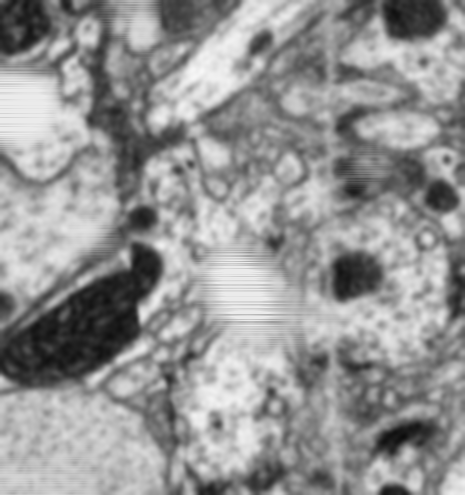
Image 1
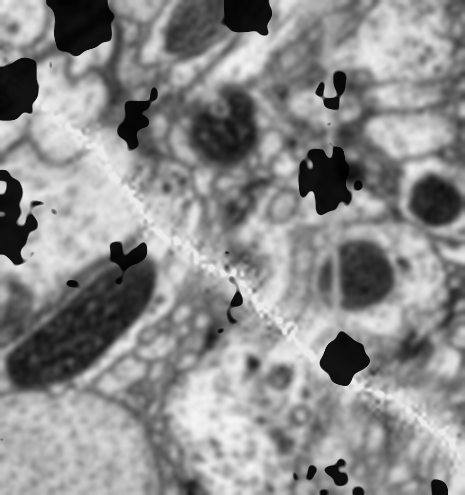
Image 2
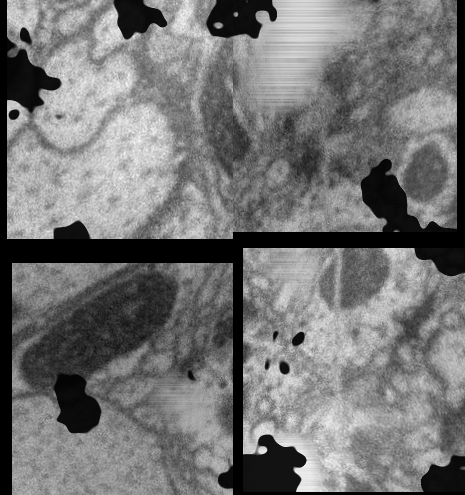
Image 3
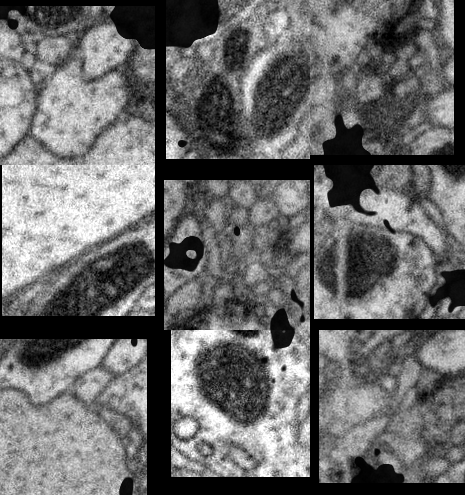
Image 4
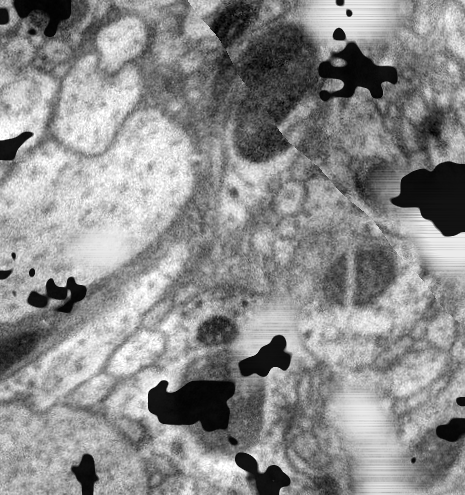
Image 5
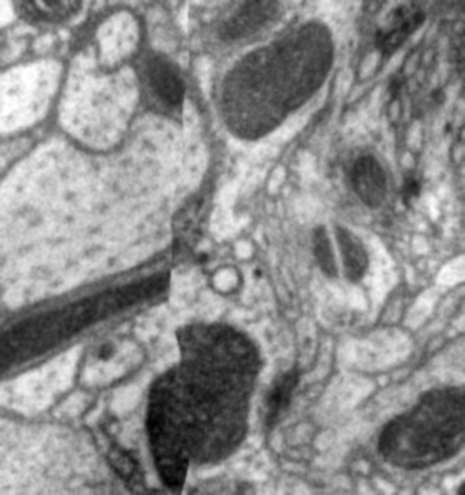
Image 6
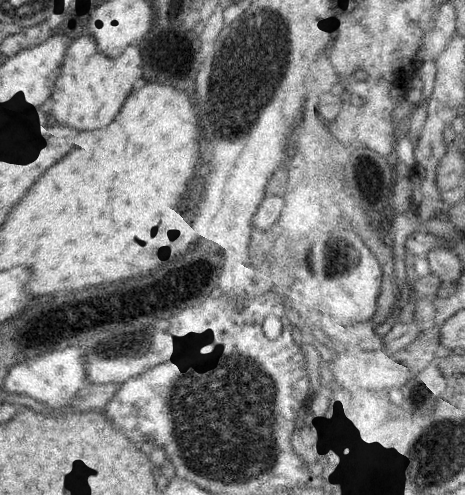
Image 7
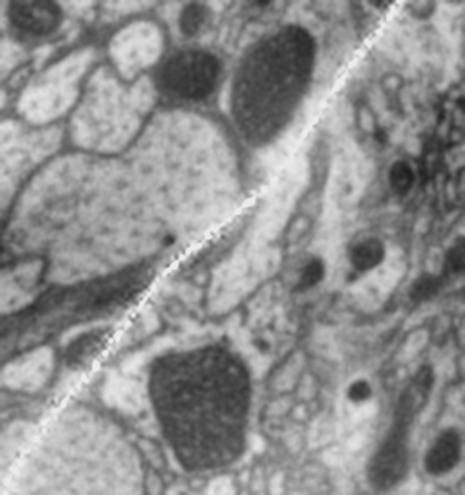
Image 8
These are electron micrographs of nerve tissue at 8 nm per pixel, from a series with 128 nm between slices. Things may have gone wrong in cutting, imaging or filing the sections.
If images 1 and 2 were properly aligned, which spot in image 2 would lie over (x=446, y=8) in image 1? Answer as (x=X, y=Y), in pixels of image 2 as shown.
(x=436, y=3)

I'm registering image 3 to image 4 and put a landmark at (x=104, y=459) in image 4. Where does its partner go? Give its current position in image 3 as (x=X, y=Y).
(x=135, y=465)

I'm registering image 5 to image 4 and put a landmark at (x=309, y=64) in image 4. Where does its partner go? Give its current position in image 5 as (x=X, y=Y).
(x=300, y=58)

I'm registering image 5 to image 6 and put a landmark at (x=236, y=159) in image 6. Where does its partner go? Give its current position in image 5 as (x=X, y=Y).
(x=240, y=183)

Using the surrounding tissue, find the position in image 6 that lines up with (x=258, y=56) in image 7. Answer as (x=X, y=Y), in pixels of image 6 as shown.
(x=298, y=64)

